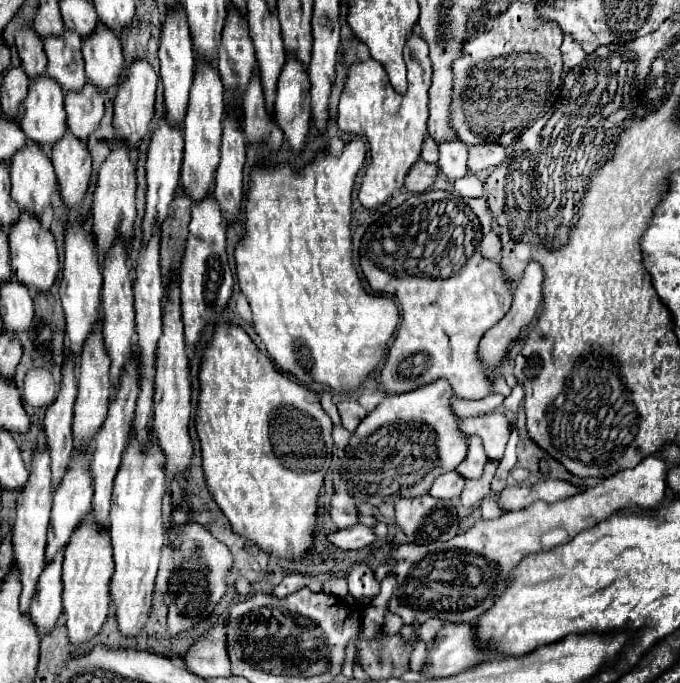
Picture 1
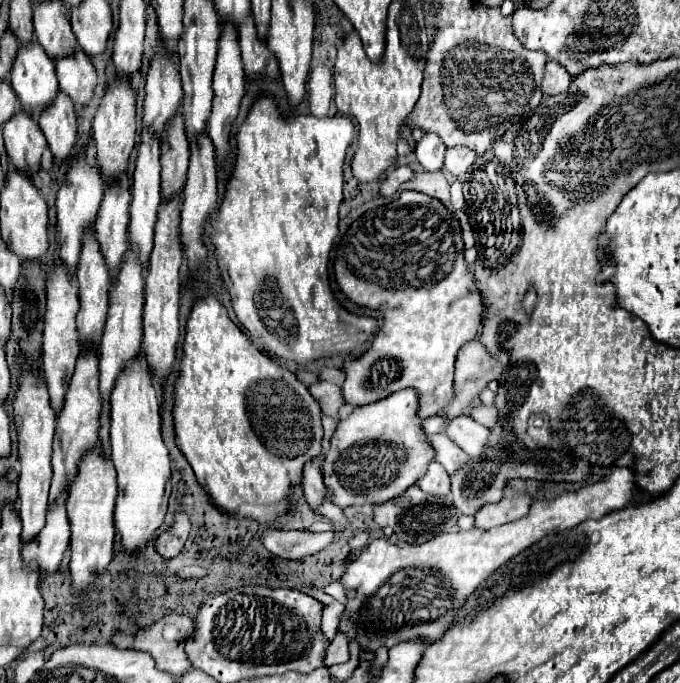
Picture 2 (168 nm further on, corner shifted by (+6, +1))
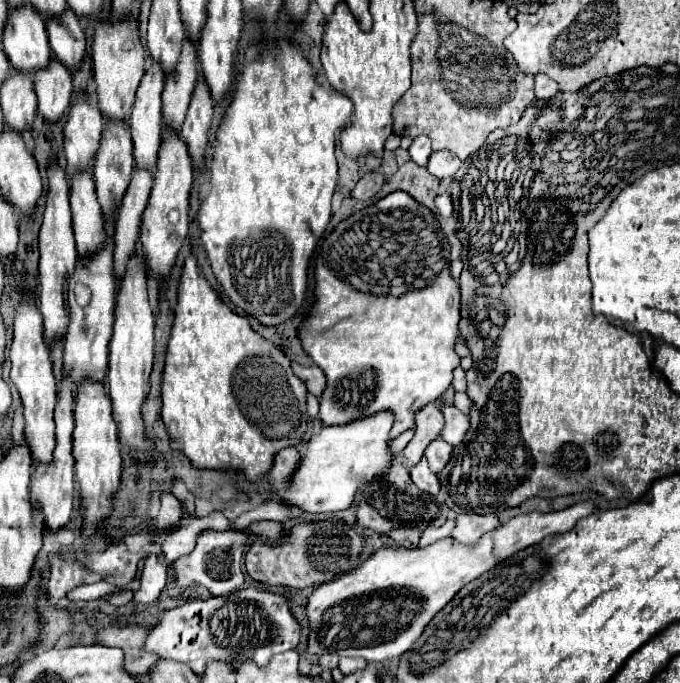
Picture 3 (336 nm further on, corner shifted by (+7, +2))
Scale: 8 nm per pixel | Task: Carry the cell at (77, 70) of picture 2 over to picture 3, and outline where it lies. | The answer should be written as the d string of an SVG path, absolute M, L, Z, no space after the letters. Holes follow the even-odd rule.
M67 9L63 25L47 25L47 33L57 61L63 63L69 73L77 73L85 57L85 33L79 25L79 19L71 17L71 11Z

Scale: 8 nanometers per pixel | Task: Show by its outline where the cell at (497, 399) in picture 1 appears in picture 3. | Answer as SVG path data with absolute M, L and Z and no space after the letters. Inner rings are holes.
M409 429L409 431L401 433L395 441L391 441L391 451L393 451L395 455L399 455L399 453L407 447L407 443L413 439L413 431L415 431L415 429Z

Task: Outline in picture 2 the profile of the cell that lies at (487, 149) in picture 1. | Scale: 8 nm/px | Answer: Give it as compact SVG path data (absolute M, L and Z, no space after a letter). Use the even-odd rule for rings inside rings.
M456 146L456 148L448 148L448 154L444 156L444 168L446 172L454 174L454 176L462 176L466 174L466 170L470 168L470 164L476 160L476 154L470 148L464 146Z

